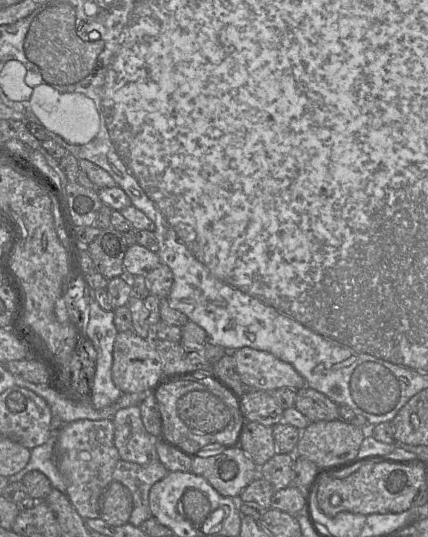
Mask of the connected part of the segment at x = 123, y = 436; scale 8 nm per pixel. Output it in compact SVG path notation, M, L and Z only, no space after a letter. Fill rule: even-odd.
M139 406L119 409L113 416L114 444L121 460L141 465L159 461L156 438L148 433Z

